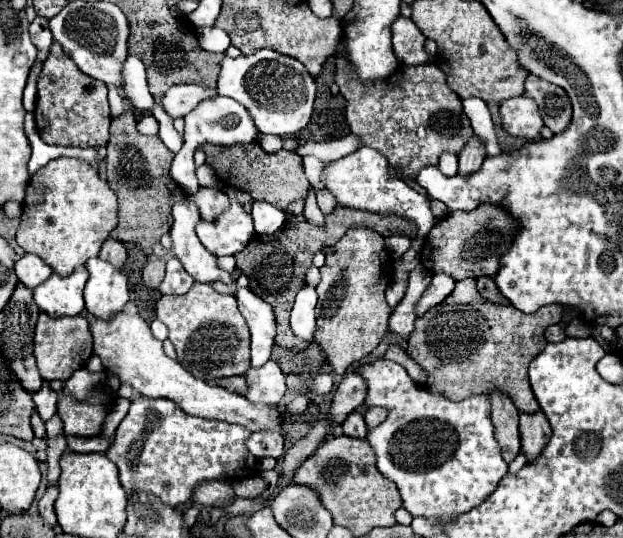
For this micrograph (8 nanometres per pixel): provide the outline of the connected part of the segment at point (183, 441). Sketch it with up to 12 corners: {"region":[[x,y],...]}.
{"region":[[135,397],[107,457],[165,505],[251,477],[239,425]]}

